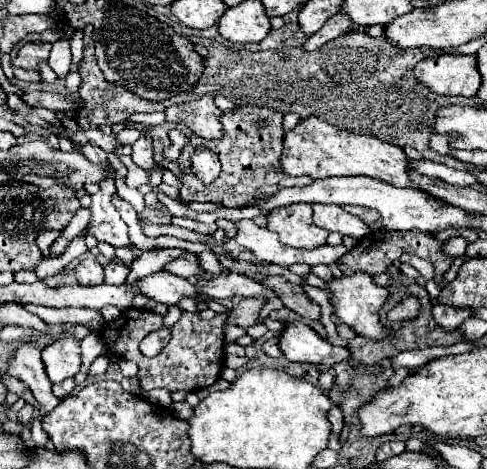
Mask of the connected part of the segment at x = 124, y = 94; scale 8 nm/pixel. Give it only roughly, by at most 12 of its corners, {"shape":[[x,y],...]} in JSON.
{"shape":[[93,26],[83,32],[81,128],[123,124],[135,112],[163,112],[97,67]]}

